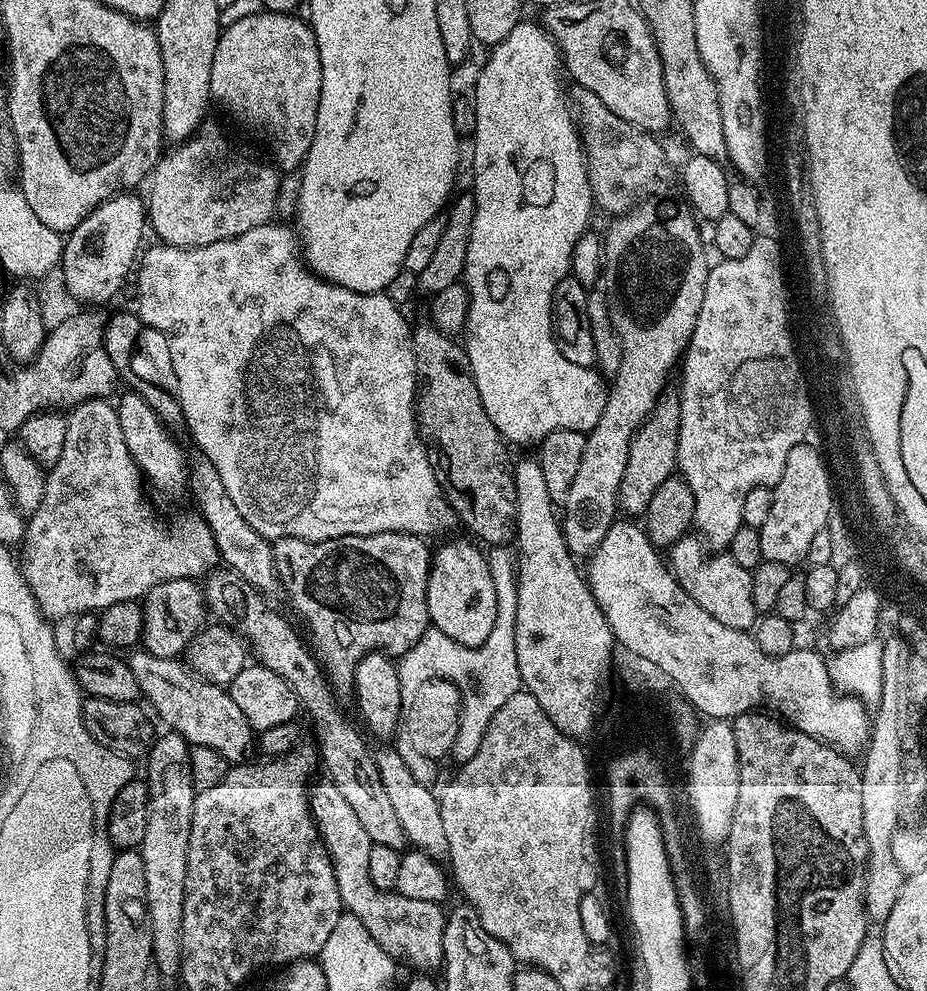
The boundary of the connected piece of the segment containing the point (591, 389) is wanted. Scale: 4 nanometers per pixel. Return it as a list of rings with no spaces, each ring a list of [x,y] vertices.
[[[528,18],[521,19],[510,34],[501,44],[495,45],[491,49],[488,61],[484,64],[484,69],[480,72],[480,77],[476,80],[476,96],[474,103],[479,109],[477,114],[477,128],[475,135],[470,140],[472,145],[472,188],[470,195],[474,198],[476,209],[474,210],[474,226],[470,226],[470,242],[466,246],[466,266],[462,283],[468,292],[468,317],[464,323],[462,333],[462,347],[468,355],[468,365],[472,371],[474,382],[478,386],[478,394],[482,398],[482,406],[494,422],[496,429],[500,431],[501,437],[509,445],[532,444],[539,445],[540,441],[559,428],[566,430],[578,430],[585,434],[590,431],[602,418],[602,410],[608,401],[609,385],[605,377],[601,375],[595,367],[587,368],[578,366],[574,362],[569,362],[558,350],[556,337],[552,331],[552,295],[554,286],[562,282],[564,276],[569,275],[572,267],[572,251],[581,236],[589,231],[588,219],[594,213],[594,201],[592,198],[592,187],[588,181],[588,161],[584,155],[584,143],[580,140],[580,130],[577,121],[574,119],[573,109],[570,107],[570,96],[564,92],[564,84],[560,81],[562,76],[562,61],[560,50],[556,47],[548,31],[539,23],[531,24]]]

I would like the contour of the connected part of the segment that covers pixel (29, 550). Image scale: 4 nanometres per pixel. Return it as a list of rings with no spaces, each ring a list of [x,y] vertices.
[[[104,398],[87,400],[75,405],[67,413],[66,442],[62,446],[62,455],[58,457],[56,464],[51,465],[47,469],[44,477],[45,492],[42,494],[38,508],[26,520],[24,539],[22,541],[24,561],[21,559],[18,564],[20,573],[24,576],[24,581],[30,586],[30,590],[36,599],[36,604],[40,607],[41,614],[52,622],[64,620],[67,616],[67,620],[75,618],[84,612],[95,613],[97,610],[114,606],[114,602],[139,601],[156,584],[161,584],[167,580],[196,580],[197,578],[204,578],[221,563],[220,551],[214,542],[214,534],[210,534],[208,524],[202,518],[180,516],[172,525],[163,524],[162,521],[156,520],[155,514],[152,513],[151,508],[148,506],[147,498],[144,497],[146,481],[126,446],[126,438],[122,438],[122,426],[120,425],[120,413],[117,405],[108,403],[112,402]]]

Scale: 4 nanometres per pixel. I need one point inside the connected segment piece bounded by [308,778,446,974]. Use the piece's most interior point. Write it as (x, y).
(410, 932)

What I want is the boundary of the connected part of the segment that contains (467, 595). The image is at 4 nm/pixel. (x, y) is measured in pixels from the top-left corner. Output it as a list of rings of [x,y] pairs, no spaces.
[[[471,539],[447,540],[432,552],[432,568],[426,586],[428,619],[431,627],[442,630],[446,638],[454,638],[454,642],[462,646],[477,648],[490,638],[490,630],[494,630],[498,618],[496,577],[490,574],[488,557],[479,543]]]

